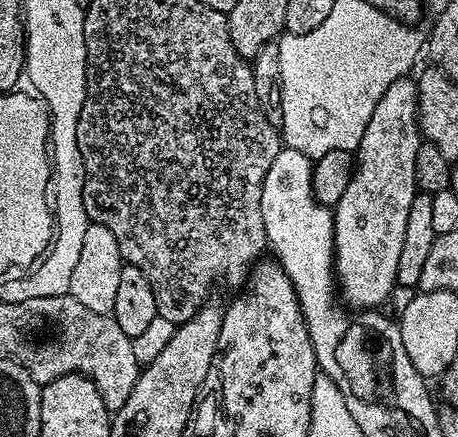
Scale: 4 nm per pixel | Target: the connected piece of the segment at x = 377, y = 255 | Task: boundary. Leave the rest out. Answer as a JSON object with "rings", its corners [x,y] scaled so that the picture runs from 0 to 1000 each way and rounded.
{"rings":[[[880,176],[830,222],[777,348],[773,412],[725,483],[734,657],[745,682],[749,675],[773,703],[825,707],[856,675],[869,565],[882,561],[886,476],[900,469],[908,444],[904,350],[926,323],[921,302],[908,295],[910,215],[910,188]]]}

